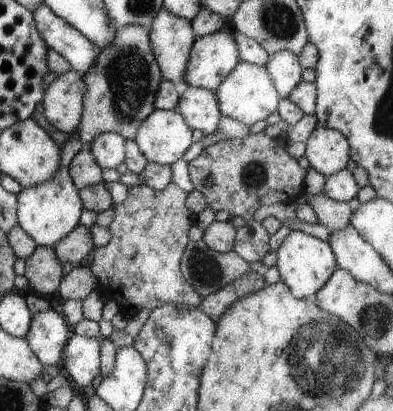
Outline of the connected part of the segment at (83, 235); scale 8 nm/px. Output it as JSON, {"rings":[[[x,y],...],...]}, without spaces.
{"rings":[[[81,223],[53,247],[62,264],[71,263],[73,266],[79,266],[79,261],[93,250],[91,231]]]}

